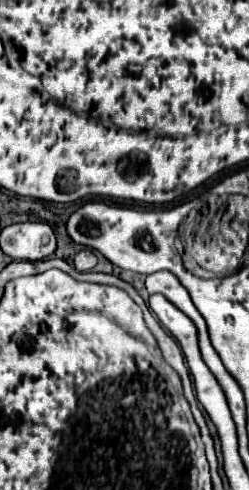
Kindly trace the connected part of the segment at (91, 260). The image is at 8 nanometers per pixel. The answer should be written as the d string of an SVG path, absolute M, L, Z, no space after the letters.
M83 249L75 255L75 269L77 271L93 271L97 265L97 257L93 251L89 249Z

